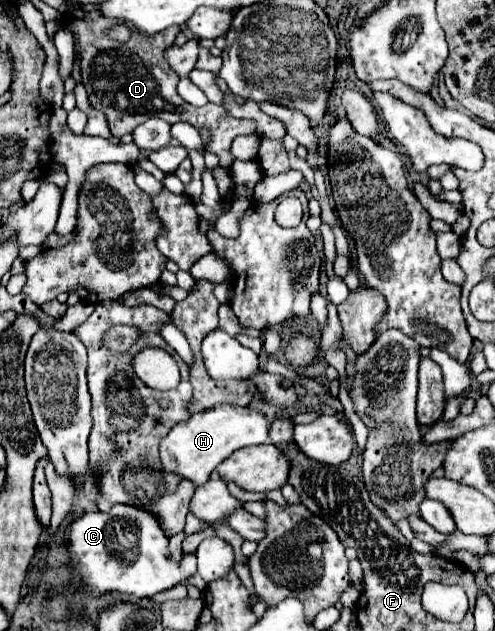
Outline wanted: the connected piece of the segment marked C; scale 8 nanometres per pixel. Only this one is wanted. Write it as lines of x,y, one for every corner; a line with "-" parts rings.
128,505
112,507
110,513
96,511
82,515
70,523
70,533
64,543
70,551
74,571
80,577
80,587
94,597
104,597
108,591
152,597
196,573
196,555
184,555
180,563
170,563
168,537
154,515

